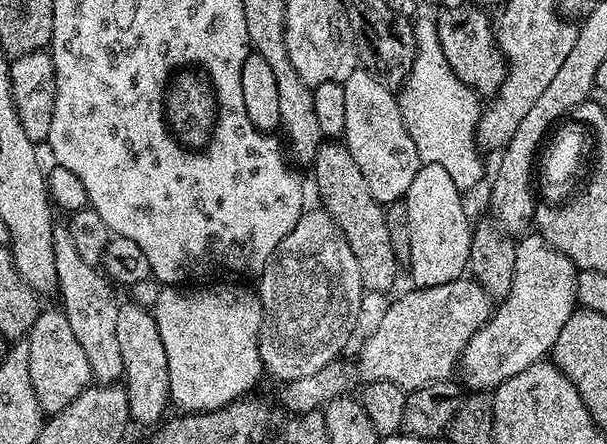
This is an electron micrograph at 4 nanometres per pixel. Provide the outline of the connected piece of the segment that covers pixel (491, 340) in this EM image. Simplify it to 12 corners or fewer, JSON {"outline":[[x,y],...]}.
{"outline":[[517,242],[510,291],[467,342],[461,380],[495,390],[541,362],[576,309],[573,263]]}

